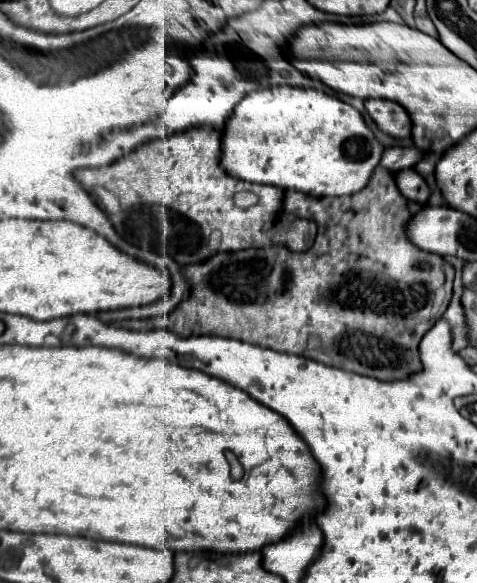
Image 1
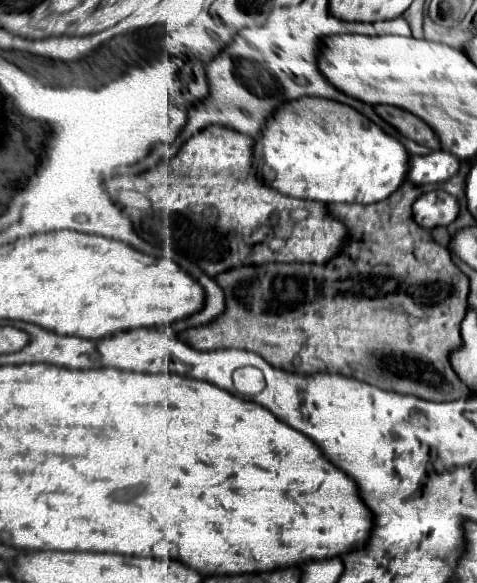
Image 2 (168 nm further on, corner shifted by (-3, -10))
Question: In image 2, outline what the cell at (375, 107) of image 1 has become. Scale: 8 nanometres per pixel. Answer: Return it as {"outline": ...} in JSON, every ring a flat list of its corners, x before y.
{"outline":[[383,104,375,106,375,112,385,122,389,122,393,128,397,128,403,136,407,136,409,140,413,140,413,142,417,142,421,146,427,146,431,150,439,148,439,142,437,142,435,134,433,134,433,130,421,118,417,118,415,114,405,112,401,108,397,108,397,106,383,106]]}

